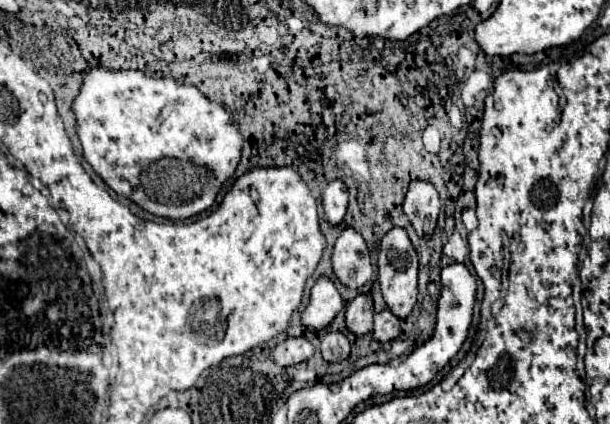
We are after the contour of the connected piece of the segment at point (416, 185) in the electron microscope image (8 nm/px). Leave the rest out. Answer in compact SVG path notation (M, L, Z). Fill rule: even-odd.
M412 180L404 198L404 214L418 236L430 236L436 228L440 198L434 184L426 180Z

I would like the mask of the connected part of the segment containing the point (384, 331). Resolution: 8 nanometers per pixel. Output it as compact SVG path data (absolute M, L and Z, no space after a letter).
M386 308L374 316L372 336L378 342L392 342L400 334L400 320Z

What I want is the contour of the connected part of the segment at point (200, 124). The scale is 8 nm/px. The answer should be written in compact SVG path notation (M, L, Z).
M96 66L84 76L80 94L72 102L72 112L76 116L82 154L92 170L116 194L126 196L160 218L184 220L210 208L222 184L240 164L244 136L232 114L218 102L208 100L196 86L180 84L170 76L156 78L142 70L108 70L106 66Z

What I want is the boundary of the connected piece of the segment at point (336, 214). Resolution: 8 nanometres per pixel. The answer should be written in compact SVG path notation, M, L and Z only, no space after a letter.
M334 180L326 184L326 188L322 190L322 206L324 206L326 220L330 224L342 222L348 206L348 188L342 180Z

